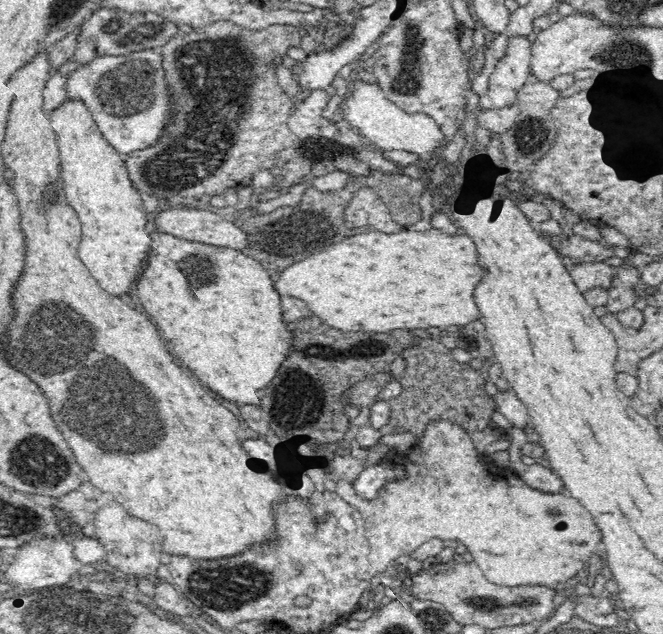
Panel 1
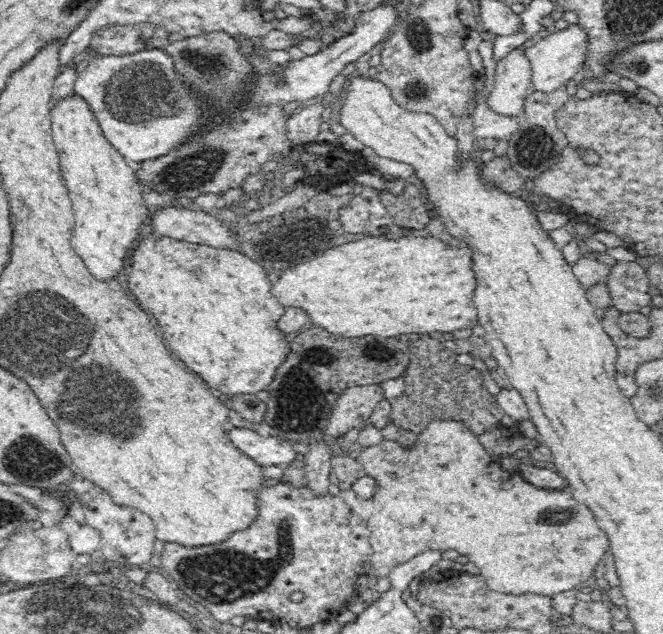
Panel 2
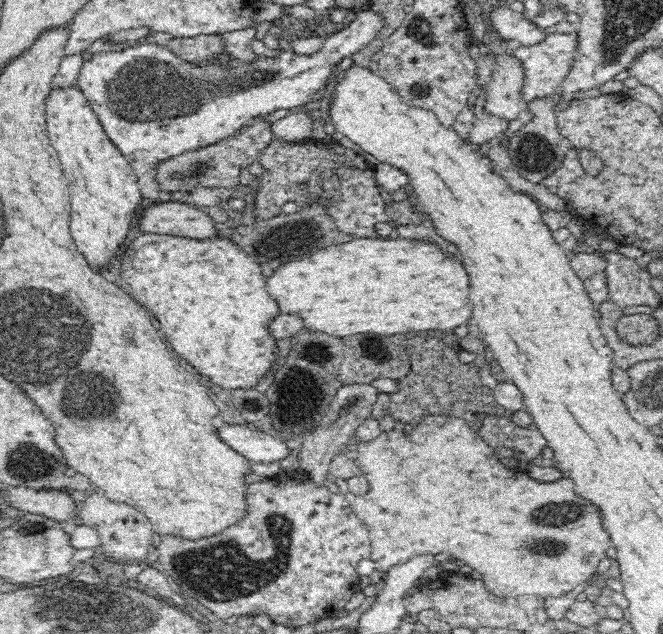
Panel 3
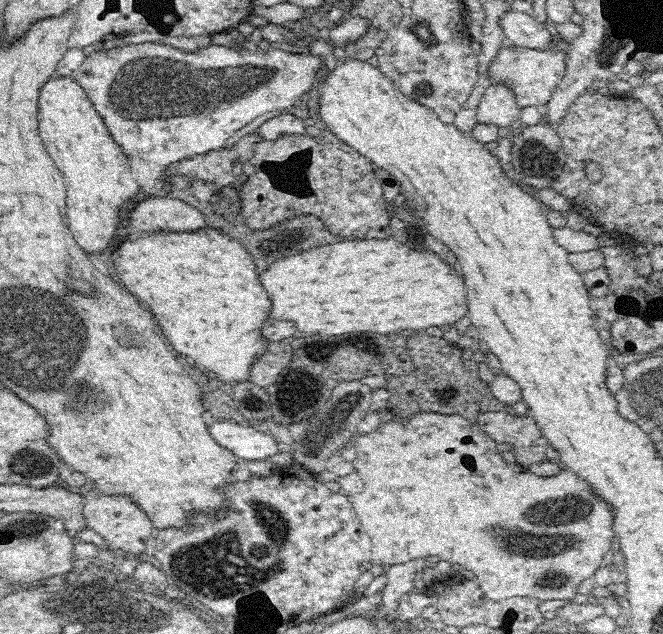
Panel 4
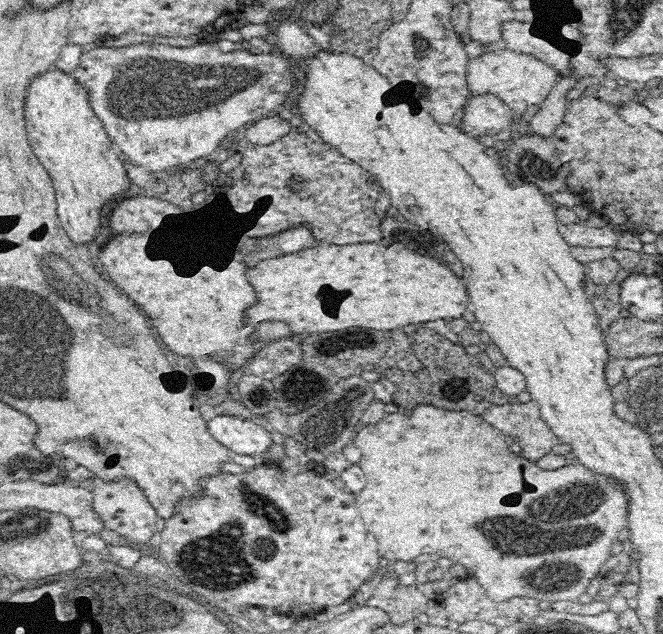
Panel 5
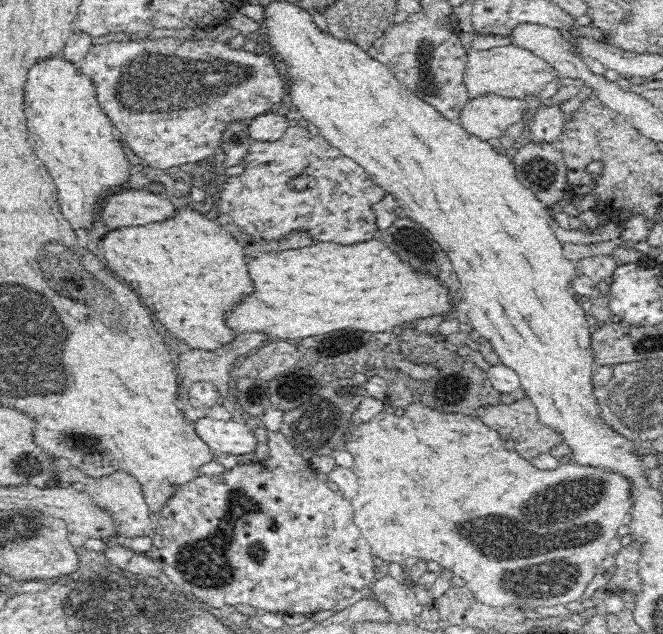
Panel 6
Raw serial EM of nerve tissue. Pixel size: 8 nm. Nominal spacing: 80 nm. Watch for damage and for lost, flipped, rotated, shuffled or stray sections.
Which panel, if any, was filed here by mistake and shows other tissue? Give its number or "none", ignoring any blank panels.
none

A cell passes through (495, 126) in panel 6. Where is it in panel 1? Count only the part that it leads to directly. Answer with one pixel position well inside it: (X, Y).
(510, 75)

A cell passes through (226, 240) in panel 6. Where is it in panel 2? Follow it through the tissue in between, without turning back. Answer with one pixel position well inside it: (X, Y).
(217, 309)

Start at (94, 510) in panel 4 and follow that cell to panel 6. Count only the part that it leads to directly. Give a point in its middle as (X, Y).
(121, 494)

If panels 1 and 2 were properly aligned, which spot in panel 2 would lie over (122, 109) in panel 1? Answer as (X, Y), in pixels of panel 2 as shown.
(127, 115)

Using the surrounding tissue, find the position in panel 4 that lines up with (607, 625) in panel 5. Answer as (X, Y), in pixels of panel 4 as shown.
(601, 628)

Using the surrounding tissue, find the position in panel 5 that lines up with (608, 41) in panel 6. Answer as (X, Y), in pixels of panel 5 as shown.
(602, 44)

